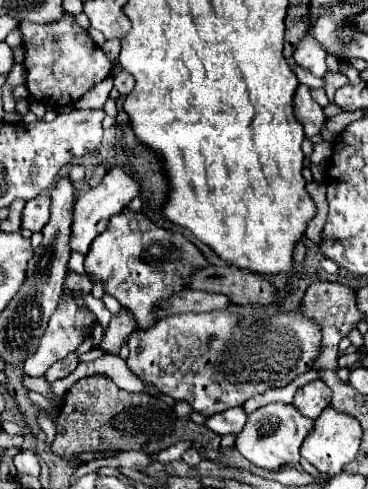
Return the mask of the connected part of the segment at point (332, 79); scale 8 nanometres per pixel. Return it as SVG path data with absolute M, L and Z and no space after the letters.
M327 72L327 76L323 78L325 80L325 84L327 84L327 96L331 98L333 94L335 94L335 90L339 88L339 86L345 86L345 84L349 84L349 78L345 76L345 74L333 74L333 72Z

